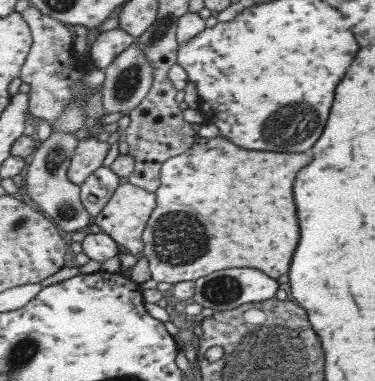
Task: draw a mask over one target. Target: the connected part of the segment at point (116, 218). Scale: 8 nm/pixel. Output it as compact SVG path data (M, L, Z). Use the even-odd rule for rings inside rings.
M123 183L115 188L103 208L93 217L93 224L101 230L101 233L112 238L127 253L131 253L138 258L135 266L132 266L129 276L133 282L138 284L146 284L150 280L148 264L146 258L142 256L143 243L141 234L155 205L154 193L147 192L138 186L133 186L131 183Z

